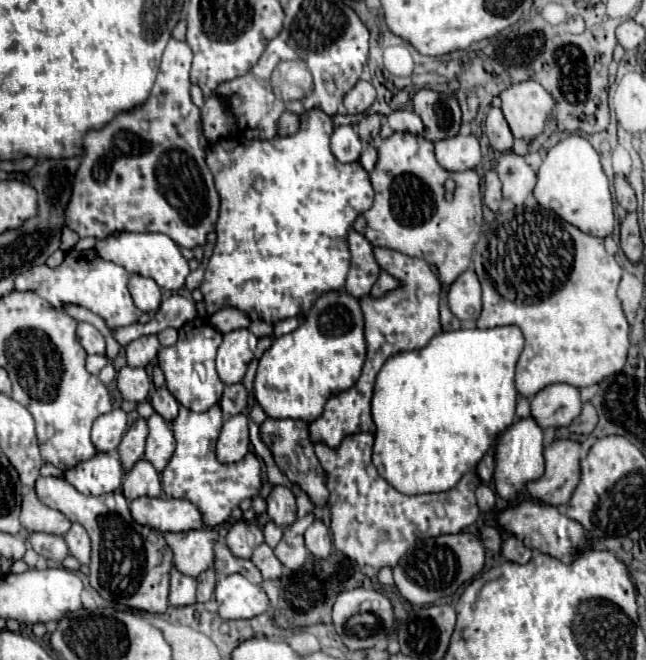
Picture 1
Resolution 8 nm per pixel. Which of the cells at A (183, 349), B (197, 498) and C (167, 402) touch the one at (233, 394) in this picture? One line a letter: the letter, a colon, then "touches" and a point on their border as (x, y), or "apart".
A: touches (222, 394)
B: touches (221, 411)
C: apart

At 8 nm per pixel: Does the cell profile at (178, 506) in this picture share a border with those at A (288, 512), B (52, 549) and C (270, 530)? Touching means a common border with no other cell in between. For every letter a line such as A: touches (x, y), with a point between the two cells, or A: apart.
A: apart
B: apart
C: apart

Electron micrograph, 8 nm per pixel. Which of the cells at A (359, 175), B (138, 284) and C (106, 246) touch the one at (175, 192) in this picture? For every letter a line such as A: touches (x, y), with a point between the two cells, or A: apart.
A: touches (214, 186)
B: apart
C: touches (143, 232)

